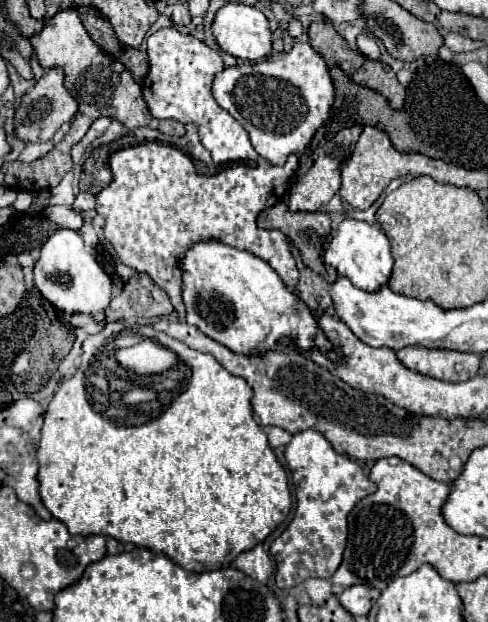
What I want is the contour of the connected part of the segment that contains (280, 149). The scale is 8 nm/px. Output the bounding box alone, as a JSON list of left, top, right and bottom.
[213,43,335,163]

